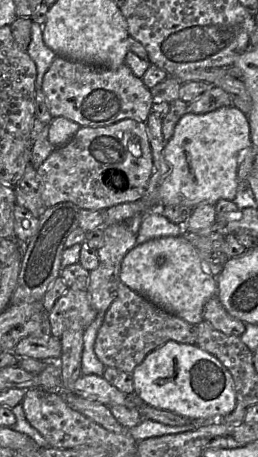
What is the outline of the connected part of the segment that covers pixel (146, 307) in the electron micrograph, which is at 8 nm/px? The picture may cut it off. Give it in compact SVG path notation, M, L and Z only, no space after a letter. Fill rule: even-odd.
M120 282L116 299L106 311L102 325L97 332L94 352L105 367L132 373L150 352L167 341L173 340L193 345L197 343L197 337L197 325L188 323L154 305Z

